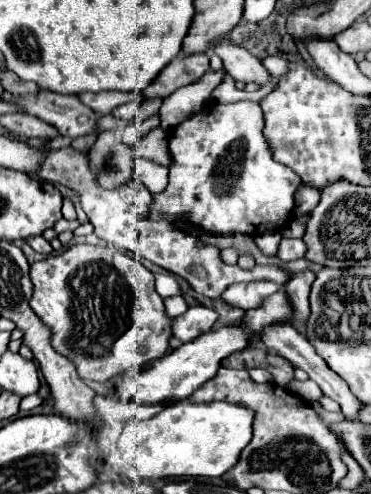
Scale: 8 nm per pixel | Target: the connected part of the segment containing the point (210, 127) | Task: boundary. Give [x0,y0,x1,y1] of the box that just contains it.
[149,101,301,235]

